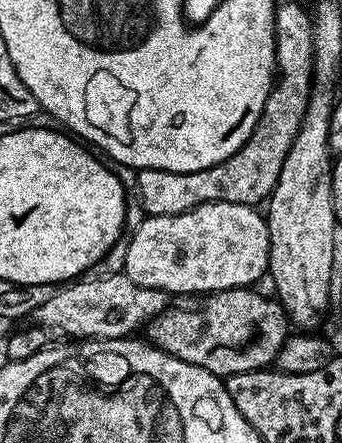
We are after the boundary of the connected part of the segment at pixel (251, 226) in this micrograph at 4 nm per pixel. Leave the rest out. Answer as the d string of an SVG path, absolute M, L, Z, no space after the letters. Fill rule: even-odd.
M208 202L196 206L187 212L181 212L175 216L147 216L146 221L137 225L133 229L134 237L129 237L126 246L126 267L124 275L132 278L132 282L136 282L140 286L148 286L156 290L164 290L171 294L177 292L202 292L201 294L213 294L223 292L229 288L244 288L247 286L257 285L257 280L261 276L267 275L270 266L270 239L268 238L268 226L266 225L266 217L257 207L249 204L237 204L236 202Z

